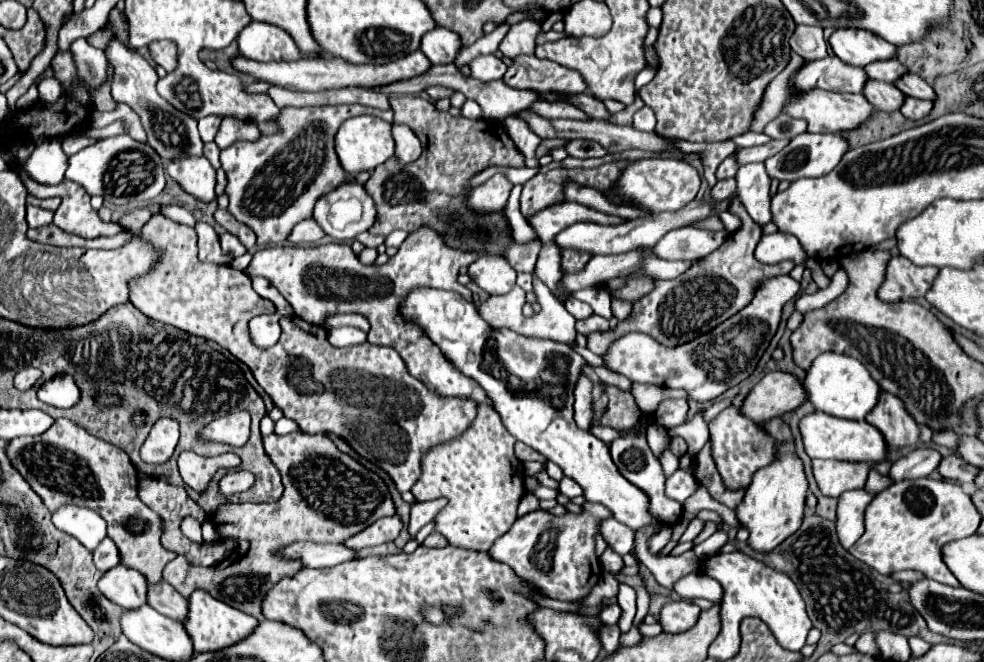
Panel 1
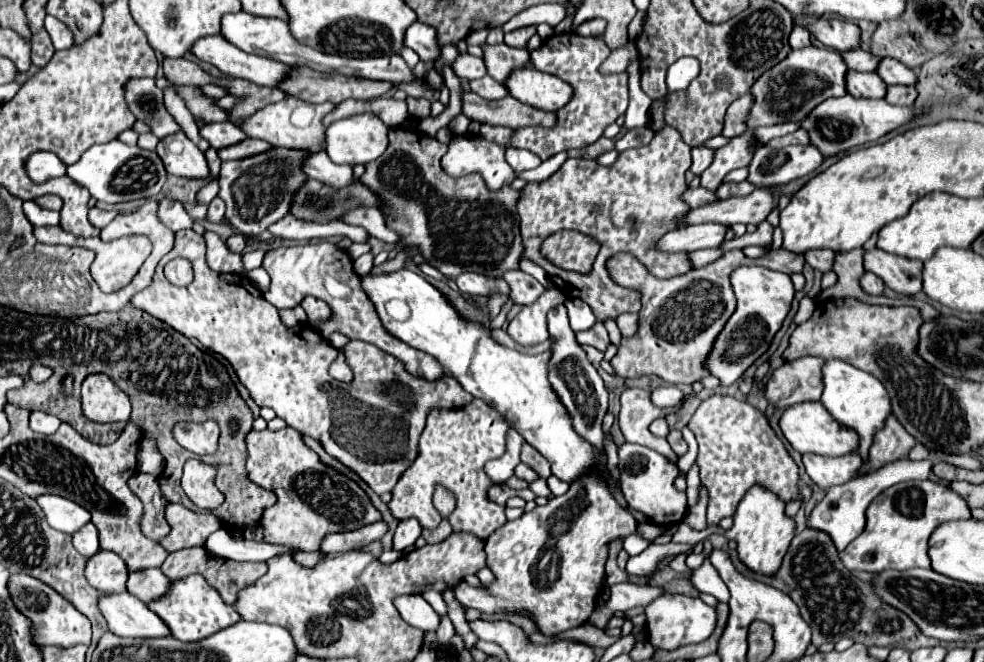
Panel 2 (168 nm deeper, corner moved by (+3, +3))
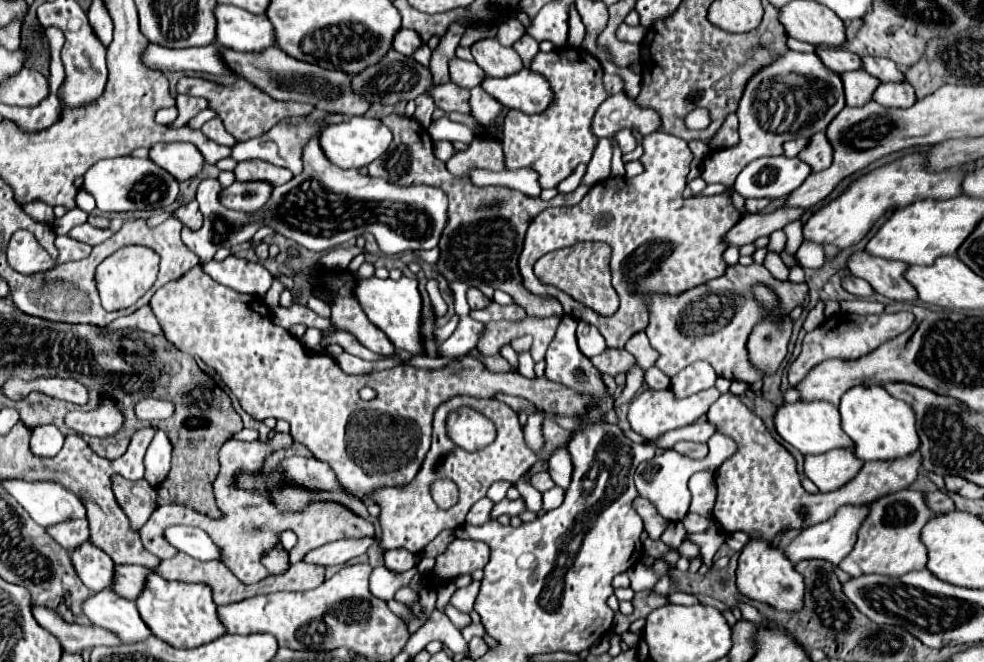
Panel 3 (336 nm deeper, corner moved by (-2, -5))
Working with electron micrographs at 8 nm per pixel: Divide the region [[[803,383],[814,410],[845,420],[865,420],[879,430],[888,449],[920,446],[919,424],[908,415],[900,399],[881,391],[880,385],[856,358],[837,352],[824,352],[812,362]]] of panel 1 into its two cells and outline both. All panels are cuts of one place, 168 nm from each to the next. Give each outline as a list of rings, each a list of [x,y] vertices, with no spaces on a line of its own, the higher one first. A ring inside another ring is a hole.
[[[824,352],[816,358],[806,371],[803,383],[814,410],[845,420],[867,419],[867,415],[871,415],[871,411],[879,403],[881,394],[880,385],[860,361],[837,352]]]
[[[881,391],[879,403],[871,411],[871,415],[867,415],[865,421],[879,430],[888,449],[920,446],[919,424],[908,415],[900,399],[888,392]]]

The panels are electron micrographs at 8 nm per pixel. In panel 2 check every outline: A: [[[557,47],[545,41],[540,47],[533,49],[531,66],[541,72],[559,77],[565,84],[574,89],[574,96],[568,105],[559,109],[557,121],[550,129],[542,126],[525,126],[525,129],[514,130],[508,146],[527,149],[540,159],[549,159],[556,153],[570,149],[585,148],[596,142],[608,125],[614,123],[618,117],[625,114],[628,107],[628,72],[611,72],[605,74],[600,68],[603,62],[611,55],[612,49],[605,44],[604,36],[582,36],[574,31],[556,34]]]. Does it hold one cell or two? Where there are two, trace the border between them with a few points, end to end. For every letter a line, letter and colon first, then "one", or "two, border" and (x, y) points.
A: one

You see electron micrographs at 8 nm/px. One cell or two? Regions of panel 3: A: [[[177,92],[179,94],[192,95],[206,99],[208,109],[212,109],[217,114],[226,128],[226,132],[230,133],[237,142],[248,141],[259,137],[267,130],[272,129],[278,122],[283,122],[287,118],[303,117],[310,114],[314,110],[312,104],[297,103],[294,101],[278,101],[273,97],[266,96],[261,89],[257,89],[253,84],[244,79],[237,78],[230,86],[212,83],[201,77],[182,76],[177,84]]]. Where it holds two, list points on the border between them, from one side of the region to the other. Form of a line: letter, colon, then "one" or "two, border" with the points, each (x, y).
A: one

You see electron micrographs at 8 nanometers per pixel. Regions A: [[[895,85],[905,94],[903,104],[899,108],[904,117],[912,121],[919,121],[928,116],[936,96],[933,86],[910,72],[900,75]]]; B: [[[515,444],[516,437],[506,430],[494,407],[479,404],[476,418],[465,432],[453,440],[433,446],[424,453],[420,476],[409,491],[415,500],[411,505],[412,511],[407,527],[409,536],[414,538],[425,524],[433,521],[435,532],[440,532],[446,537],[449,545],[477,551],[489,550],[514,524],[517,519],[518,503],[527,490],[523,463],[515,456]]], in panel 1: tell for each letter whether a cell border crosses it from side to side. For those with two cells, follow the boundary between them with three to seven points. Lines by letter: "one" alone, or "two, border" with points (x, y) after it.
A: two, border (905, 96), (919, 97), (932, 102)
B: two, border (415, 503), (428, 499), (442, 498), (445, 502), (435, 513), (433, 521)

